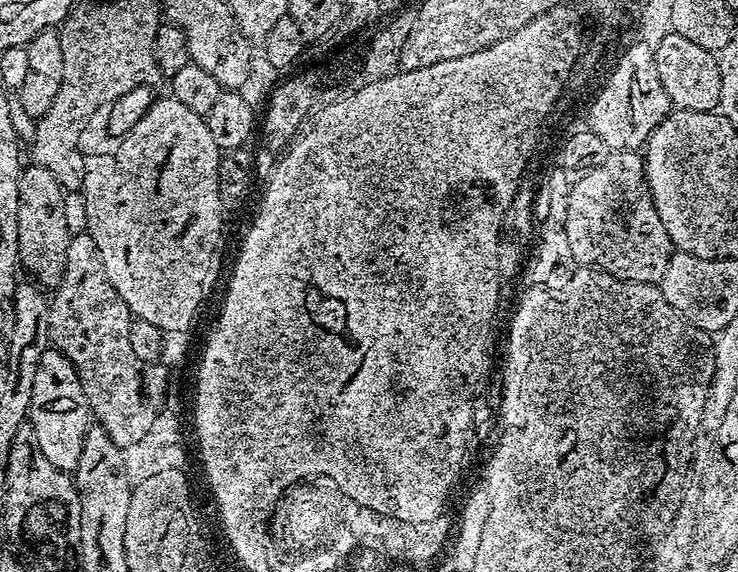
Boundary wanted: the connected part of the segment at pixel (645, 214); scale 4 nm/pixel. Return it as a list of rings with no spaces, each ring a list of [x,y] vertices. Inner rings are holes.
[[[639,151],[609,152],[602,166],[570,185],[566,238],[579,267],[597,268],[626,282],[659,285],[674,249],[662,218],[658,218]]]

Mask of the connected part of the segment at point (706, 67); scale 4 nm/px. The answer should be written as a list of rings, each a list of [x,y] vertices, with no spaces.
[[[668,31],[654,44],[658,78],[677,109],[686,112],[714,112],[720,107],[722,98],[722,74],[717,53],[711,48],[698,46],[682,34]]]

